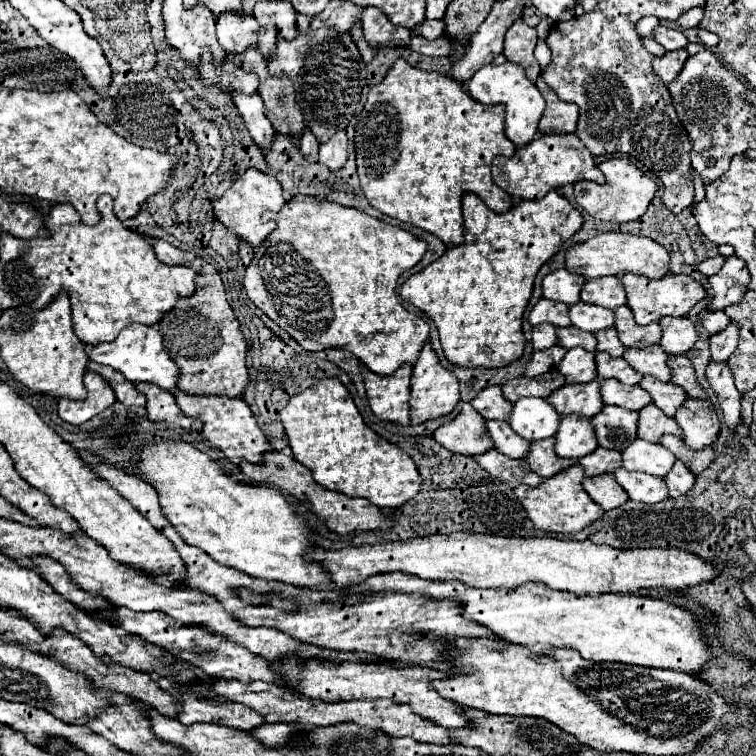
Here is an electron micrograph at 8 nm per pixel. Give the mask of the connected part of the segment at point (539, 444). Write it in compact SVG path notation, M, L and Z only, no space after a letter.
M545 439L545 441L535 441L533 443L533 453L529 453L527 463L535 473L541 473L541 477L553 477L563 469L569 469L577 461L563 459L555 453L555 439Z

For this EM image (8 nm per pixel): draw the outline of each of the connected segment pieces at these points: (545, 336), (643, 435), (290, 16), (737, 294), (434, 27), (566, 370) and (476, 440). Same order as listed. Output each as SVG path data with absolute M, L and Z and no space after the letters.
M541 323L537 327L533 327L533 349L549 349L553 345L557 345L557 335L555 335L555 327L549 323Z
M651 403L639 411L639 439L659 443L659 439L665 433L679 435L679 437L683 435L677 421L671 417L665 417L665 413L661 413L661 409L657 405Z
M261 1L253 9L253 17L265 27L275 25L279 31L279 37L285 41L291 41L297 37L295 27L295 9L287 1Z
M727 257L723 269L709 277L713 287L713 299L709 309L725 309L729 305L741 303L741 297L747 293L749 285L749 271L743 259Z
M425 21L425 25L421 25L421 37L425 39L439 39L445 33L445 23L443 21Z
M581 347L569 349L559 365L559 371L565 375L567 383L589 383L597 379L595 353L589 353Z
M465 403L459 417L439 427L433 433L433 439L451 453L475 457L495 449L493 439L483 435L487 435L485 419L481 417L481 413L477 413L477 409L473 409L471 403Z

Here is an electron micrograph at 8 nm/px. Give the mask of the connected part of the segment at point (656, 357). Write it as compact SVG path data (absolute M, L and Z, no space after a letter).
M651 345L649 349L625 349L623 359L637 369L641 375L653 375L659 381L671 381L673 373L667 365L669 355L659 345Z

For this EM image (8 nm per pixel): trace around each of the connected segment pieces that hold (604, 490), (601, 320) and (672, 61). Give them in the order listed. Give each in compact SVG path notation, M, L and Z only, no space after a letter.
M605 473L601 477L587 477L583 481L583 487L589 493L589 497L597 501L605 511L621 507L625 501L629 501L629 495L617 483L613 473Z
M583 301L569 307L569 317L577 329L589 331L589 333L597 333L601 329L609 329L615 325L615 313L613 311L599 307L599 305L583 303Z
M687 49L667 51L661 57L653 57L653 71L663 79L665 85L669 85L677 77L677 73L681 71L681 67L687 61L687 57L689 57Z

